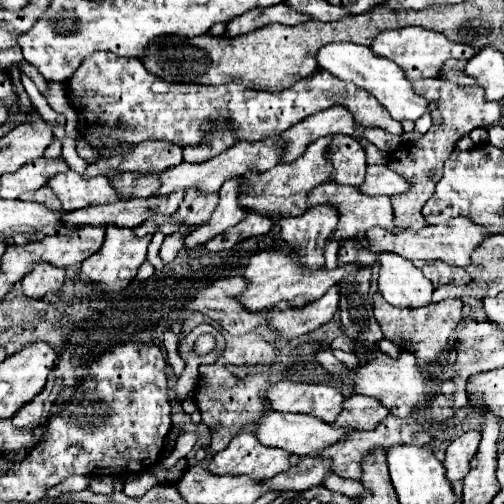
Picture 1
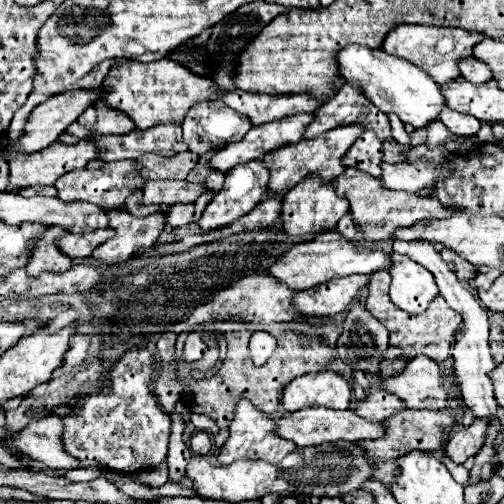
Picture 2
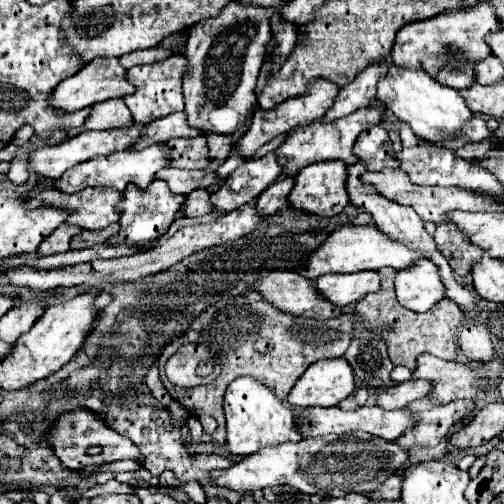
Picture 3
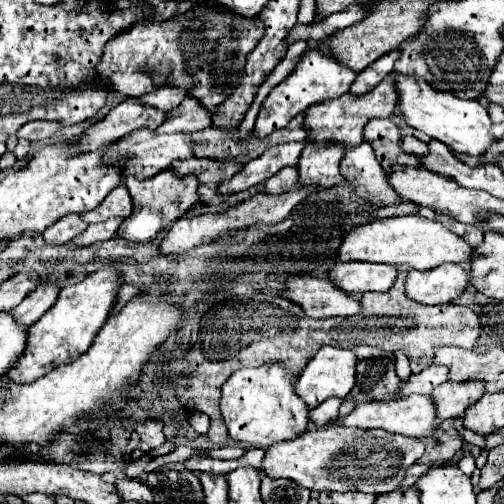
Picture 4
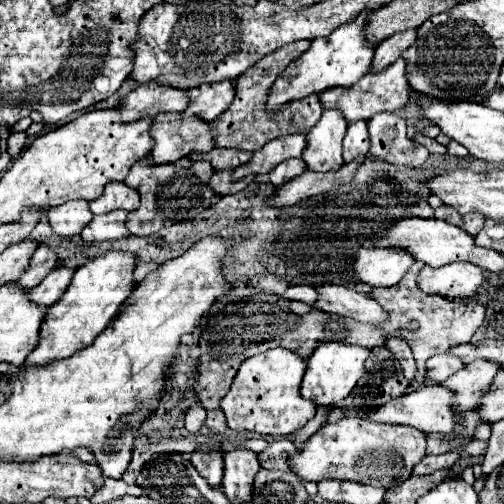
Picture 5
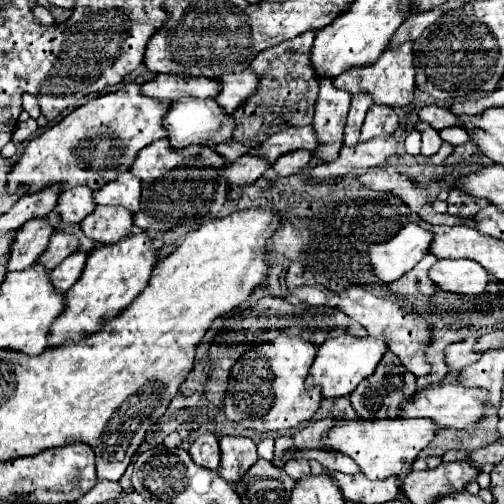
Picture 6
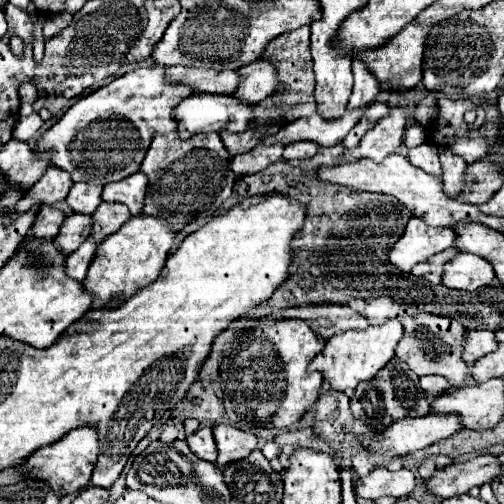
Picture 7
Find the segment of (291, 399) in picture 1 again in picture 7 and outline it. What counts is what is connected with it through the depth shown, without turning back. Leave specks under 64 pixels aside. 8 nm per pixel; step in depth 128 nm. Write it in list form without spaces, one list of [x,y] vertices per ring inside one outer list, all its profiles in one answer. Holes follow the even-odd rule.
[[[388,320],[384,326],[368,326],[366,330],[348,330],[336,334],[326,342],[324,350],[313,358],[310,372],[320,372],[332,390],[352,394],[358,382],[372,380],[378,370],[394,358],[394,350],[402,334],[404,330],[398,320]]]

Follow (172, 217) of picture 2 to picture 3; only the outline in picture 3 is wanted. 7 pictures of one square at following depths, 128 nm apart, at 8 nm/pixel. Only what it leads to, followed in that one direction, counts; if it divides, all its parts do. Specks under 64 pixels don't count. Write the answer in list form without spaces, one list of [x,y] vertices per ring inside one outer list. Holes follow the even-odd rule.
[[[206,190],[190,192],[186,196],[186,202],[182,204],[182,212],[184,212],[184,218],[198,218],[198,216],[210,214],[212,204],[210,204],[210,198],[208,198],[208,192]]]

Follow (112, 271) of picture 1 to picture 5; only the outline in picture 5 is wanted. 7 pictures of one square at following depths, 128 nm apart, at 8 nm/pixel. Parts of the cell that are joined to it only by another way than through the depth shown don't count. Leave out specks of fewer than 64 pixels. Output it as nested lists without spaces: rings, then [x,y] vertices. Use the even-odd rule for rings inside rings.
[[[146,158],[138,160],[130,168],[130,172],[124,180],[124,184],[128,184],[130,188],[134,188],[140,194],[140,208],[136,212],[130,212],[128,220],[126,220],[128,232],[132,236],[156,234],[160,228],[188,220],[190,216],[204,212],[216,200],[220,200],[220,196],[216,196],[208,188],[208,180],[214,174],[210,164],[192,162],[188,158],[182,158],[174,164],[162,164],[162,166],[150,166],[146,162],[148,162]]]

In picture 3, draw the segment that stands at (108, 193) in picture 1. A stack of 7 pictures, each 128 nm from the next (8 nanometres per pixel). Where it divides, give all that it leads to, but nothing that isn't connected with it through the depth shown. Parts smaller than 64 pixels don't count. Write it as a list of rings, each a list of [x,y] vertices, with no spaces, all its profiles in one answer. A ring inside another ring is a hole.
[[[154,144],[140,152],[134,152],[134,150],[114,152],[112,156],[100,156],[96,160],[88,160],[88,164],[76,164],[76,168],[70,168],[68,172],[64,172],[60,180],[56,180],[56,190],[74,194],[84,188],[112,188],[122,194],[128,184],[134,184],[136,188],[146,190],[148,184],[154,180],[154,174],[164,166],[168,166],[168,160],[164,160],[164,144],[158,144],[158,146]]]

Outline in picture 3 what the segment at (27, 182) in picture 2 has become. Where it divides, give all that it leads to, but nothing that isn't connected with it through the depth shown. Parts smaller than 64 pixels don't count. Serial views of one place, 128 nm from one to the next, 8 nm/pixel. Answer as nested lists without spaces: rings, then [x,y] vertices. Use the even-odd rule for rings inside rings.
[[[134,124],[132,128],[120,128],[120,130],[104,130],[104,132],[80,132],[78,136],[74,138],[68,138],[68,140],[62,140],[60,144],[54,144],[54,146],[42,146],[38,150],[34,150],[30,156],[28,156],[28,164],[30,164],[30,170],[46,180],[58,180],[68,168],[80,164],[80,162],[88,162],[96,156],[110,156],[118,150],[126,150],[134,144],[136,136],[140,136],[140,128],[142,124]]]

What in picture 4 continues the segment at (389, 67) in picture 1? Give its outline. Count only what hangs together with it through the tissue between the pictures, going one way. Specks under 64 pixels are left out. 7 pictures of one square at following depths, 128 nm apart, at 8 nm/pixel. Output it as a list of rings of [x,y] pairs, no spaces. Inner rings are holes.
[[[400,72],[394,74],[394,88],[398,94],[400,114],[404,116],[406,124],[416,130],[422,130],[432,140],[450,146],[452,152],[466,152],[478,156],[486,152],[492,144],[496,144],[494,136],[490,134],[490,126],[492,126],[490,116],[478,100],[466,100],[466,98],[458,98],[456,94],[440,92],[428,86],[424,80],[416,76],[404,76]]]

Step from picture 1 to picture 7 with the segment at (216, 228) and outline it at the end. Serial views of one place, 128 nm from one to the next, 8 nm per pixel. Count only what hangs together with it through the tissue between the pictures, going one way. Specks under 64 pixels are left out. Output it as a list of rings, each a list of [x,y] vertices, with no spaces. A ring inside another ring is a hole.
[[[358,108],[356,112],[348,112],[340,120],[322,120],[322,116],[314,114],[308,120],[300,118],[296,122],[290,122],[282,126],[274,136],[266,138],[264,144],[294,144],[294,142],[314,142],[318,146],[334,146],[338,144],[358,122],[358,118],[364,114],[366,108]]]

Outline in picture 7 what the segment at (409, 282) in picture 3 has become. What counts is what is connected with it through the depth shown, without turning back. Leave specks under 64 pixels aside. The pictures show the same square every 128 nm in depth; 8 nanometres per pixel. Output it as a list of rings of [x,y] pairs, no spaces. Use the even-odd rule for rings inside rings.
[[[456,254],[450,262],[444,264],[442,272],[442,284],[456,290],[474,292],[482,286],[488,286],[494,278],[492,266],[488,266],[488,260],[476,256],[476,254]]]

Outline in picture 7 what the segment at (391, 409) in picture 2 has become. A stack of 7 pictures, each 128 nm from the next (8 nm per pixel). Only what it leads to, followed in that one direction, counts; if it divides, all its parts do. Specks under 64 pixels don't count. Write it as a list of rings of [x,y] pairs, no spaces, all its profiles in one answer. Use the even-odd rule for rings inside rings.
[[[472,330],[466,336],[466,344],[462,350],[462,360],[472,366],[479,358],[494,352],[498,348],[498,342],[494,338],[494,332],[490,330]]]

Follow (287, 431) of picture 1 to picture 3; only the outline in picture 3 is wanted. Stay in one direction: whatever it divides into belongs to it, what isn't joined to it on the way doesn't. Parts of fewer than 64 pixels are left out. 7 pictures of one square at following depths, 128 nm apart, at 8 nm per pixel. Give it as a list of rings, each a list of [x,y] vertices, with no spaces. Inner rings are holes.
[[[312,406],[312,408],[296,410],[296,426],[298,426],[302,438],[316,438],[316,436],[326,436],[326,434],[350,434],[350,432],[356,432],[356,430],[364,430],[364,432],[376,436],[376,438],[396,440],[408,428],[412,428],[412,416],[406,408],[396,410],[396,412],[384,412],[382,408],[376,408],[376,406],[362,406],[362,408],[356,408],[356,410]]]

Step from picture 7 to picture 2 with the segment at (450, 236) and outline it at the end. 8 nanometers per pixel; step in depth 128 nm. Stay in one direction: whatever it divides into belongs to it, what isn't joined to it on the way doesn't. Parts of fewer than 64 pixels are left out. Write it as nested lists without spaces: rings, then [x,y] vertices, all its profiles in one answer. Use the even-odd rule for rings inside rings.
[[[346,276],[330,280],[320,288],[296,292],[292,304],[300,316],[334,316],[354,302],[358,290],[366,286],[370,276]]]

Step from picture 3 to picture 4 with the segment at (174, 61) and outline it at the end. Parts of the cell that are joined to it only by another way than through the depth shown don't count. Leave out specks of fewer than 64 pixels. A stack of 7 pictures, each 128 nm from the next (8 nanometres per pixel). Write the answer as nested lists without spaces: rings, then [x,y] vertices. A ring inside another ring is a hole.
[[[166,84],[164,88],[156,88],[156,92],[148,92],[140,98],[140,104],[142,106],[152,106],[152,108],[158,108],[162,112],[170,112],[174,110],[176,106],[180,106],[180,102],[184,100],[186,92],[178,86],[172,86],[172,84]]]

